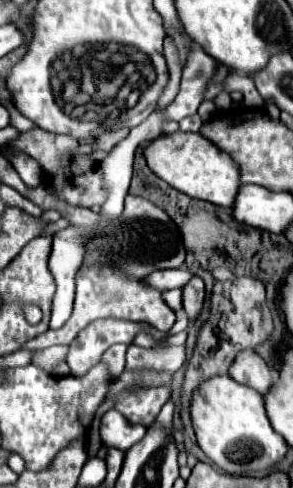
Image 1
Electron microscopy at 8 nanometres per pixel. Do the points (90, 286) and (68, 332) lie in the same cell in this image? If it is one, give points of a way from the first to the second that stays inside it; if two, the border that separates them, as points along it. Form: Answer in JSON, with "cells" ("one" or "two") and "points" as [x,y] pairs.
{"cells":"one","points":[[78,301],[74,318]]}

